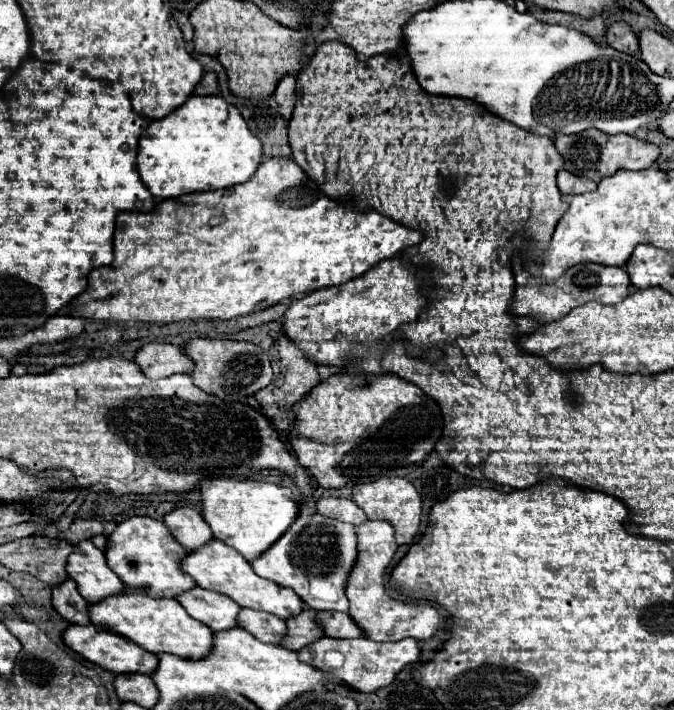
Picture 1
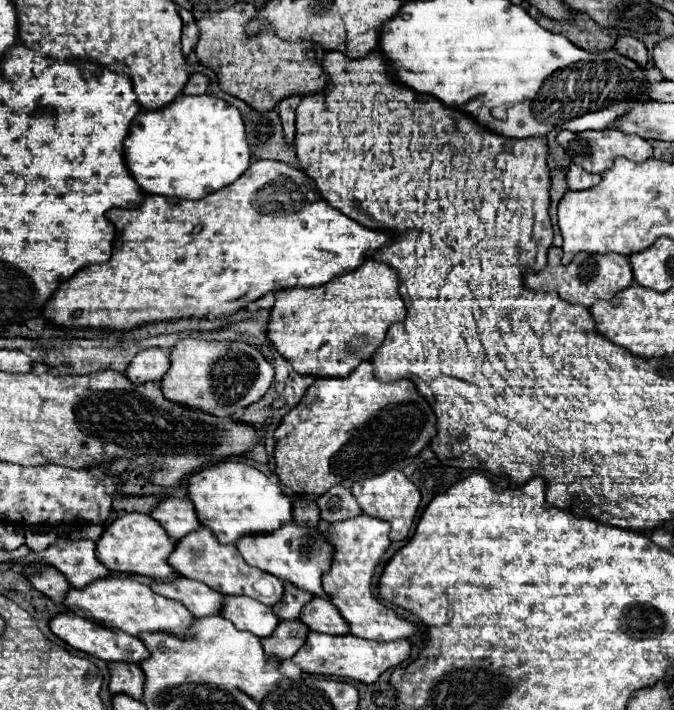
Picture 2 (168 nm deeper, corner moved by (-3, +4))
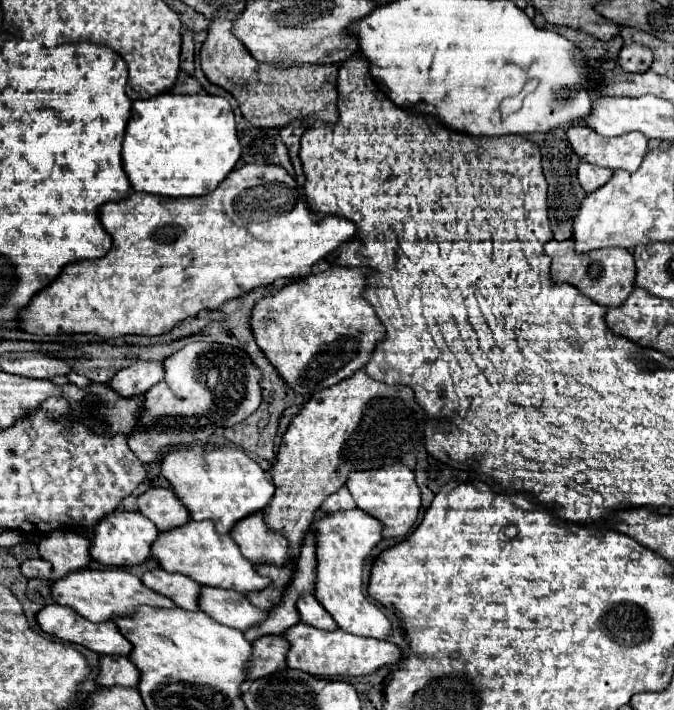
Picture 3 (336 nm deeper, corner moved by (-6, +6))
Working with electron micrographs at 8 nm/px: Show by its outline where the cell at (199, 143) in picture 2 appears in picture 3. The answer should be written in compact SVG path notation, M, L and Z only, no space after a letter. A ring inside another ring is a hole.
M160 93L156 97L134 101L122 141L122 165L134 191L164 195L164 197L198 197L214 191L220 181L234 169L240 159L240 141L230 103L224 97L198 93L176 95Z

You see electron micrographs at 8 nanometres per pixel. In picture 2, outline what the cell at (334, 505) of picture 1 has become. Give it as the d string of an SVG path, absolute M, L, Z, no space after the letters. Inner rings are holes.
M335 485L327 493L323 493L317 499L317 505L321 509L321 519L327 523L345 521L363 513L353 493L341 485Z

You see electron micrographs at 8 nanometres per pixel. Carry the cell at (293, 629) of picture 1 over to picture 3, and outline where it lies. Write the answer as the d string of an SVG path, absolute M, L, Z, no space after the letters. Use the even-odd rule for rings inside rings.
M266 635L252 643L252 659L246 667L246 681L270 675L286 667L286 653L290 645L280 635Z

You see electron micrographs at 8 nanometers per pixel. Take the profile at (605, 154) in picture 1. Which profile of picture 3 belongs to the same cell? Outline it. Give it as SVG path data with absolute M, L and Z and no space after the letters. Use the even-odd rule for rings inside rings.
M572 125L566 135L582 161L608 169L636 171L648 151L648 139L642 133L602 137L584 125Z

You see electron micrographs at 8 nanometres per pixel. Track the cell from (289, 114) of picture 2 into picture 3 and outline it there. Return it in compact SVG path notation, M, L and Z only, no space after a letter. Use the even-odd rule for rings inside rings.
M294 121L290 127L284 127L280 131L280 139L282 143L288 147L288 155L290 155L290 161L294 165L294 171L296 171L296 179L298 183L304 181L304 173L302 173L302 163L300 163L300 157L298 157L298 151L300 151L300 137L304 133L304 127L300 121Z

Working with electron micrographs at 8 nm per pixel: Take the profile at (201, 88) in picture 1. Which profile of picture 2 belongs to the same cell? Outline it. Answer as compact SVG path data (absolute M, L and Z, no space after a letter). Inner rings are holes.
M193 73L183 89L185 95L203 95L209 89L209 77L203 73Z

